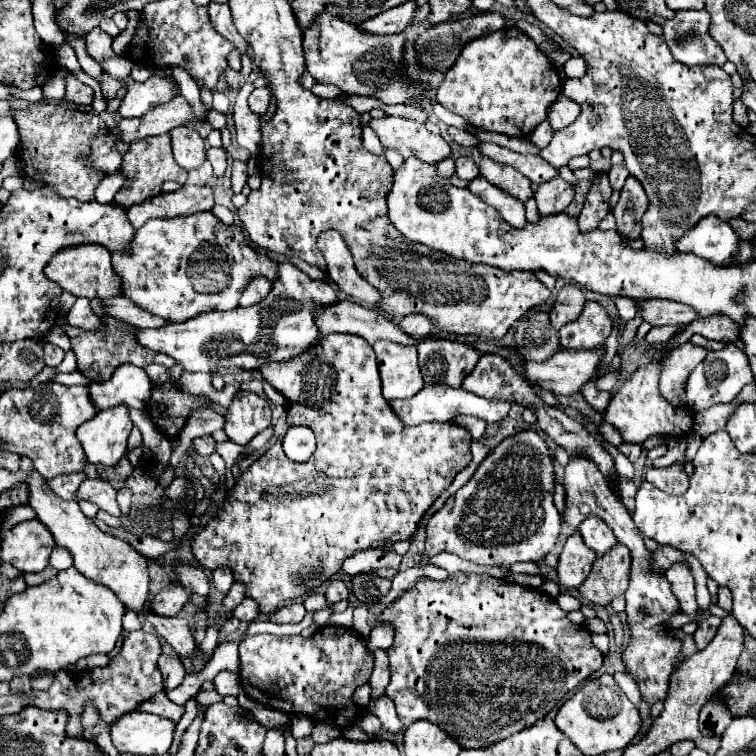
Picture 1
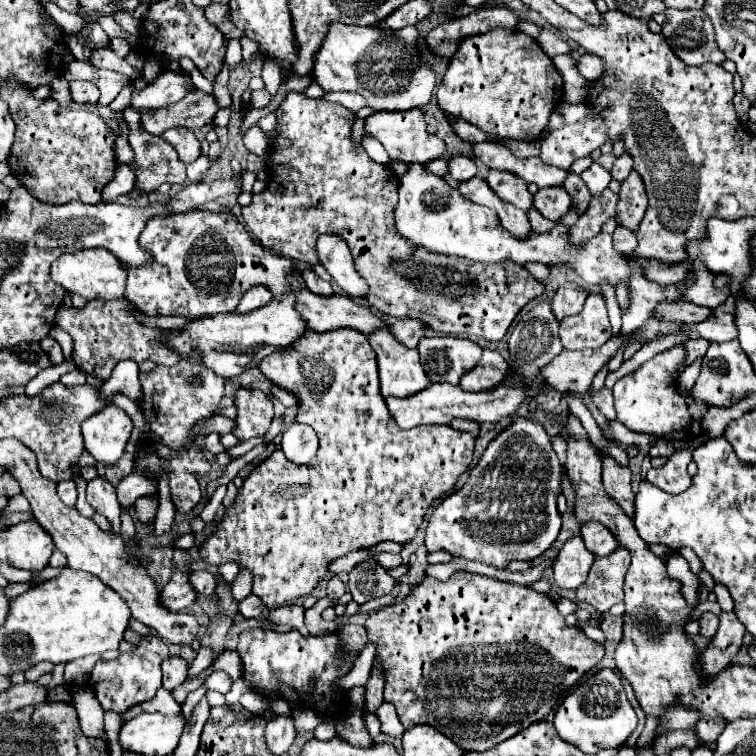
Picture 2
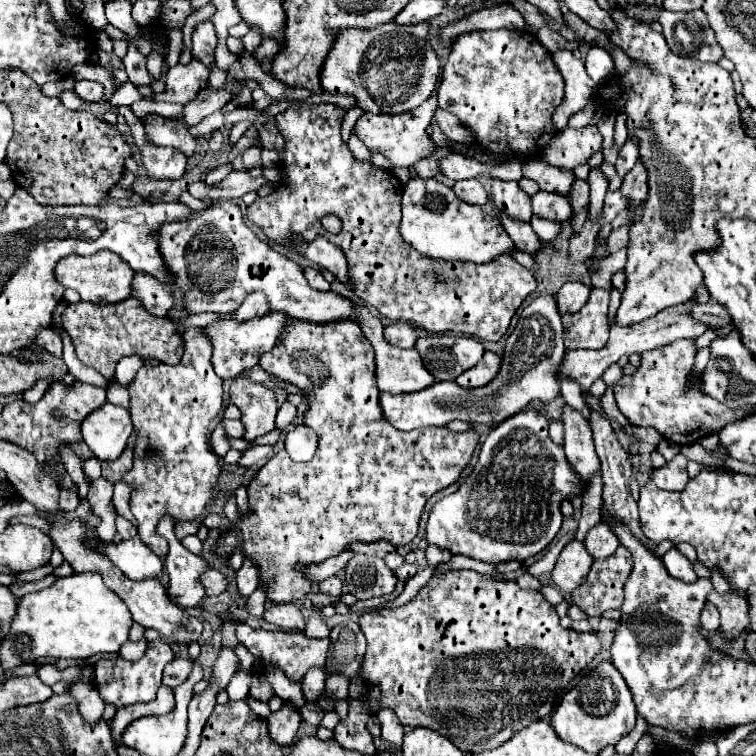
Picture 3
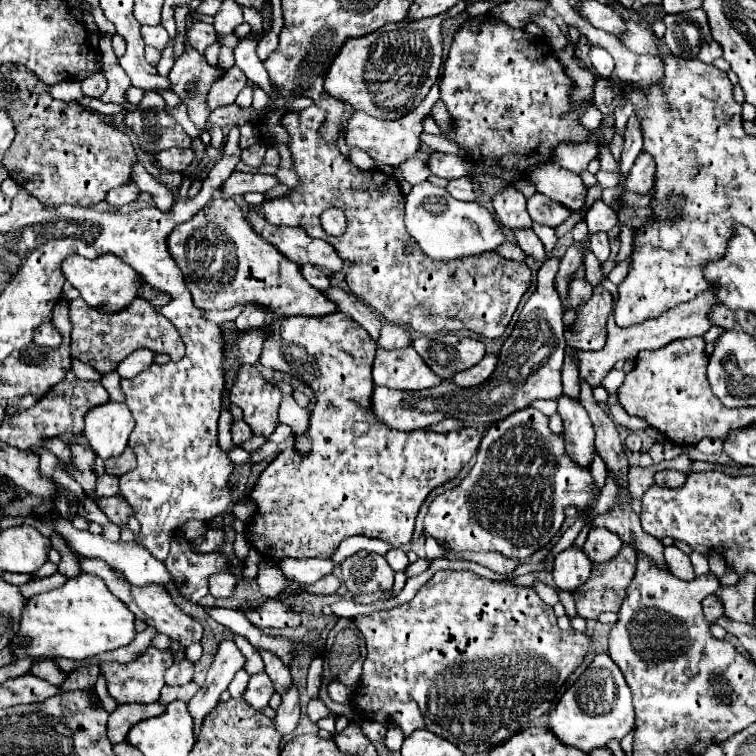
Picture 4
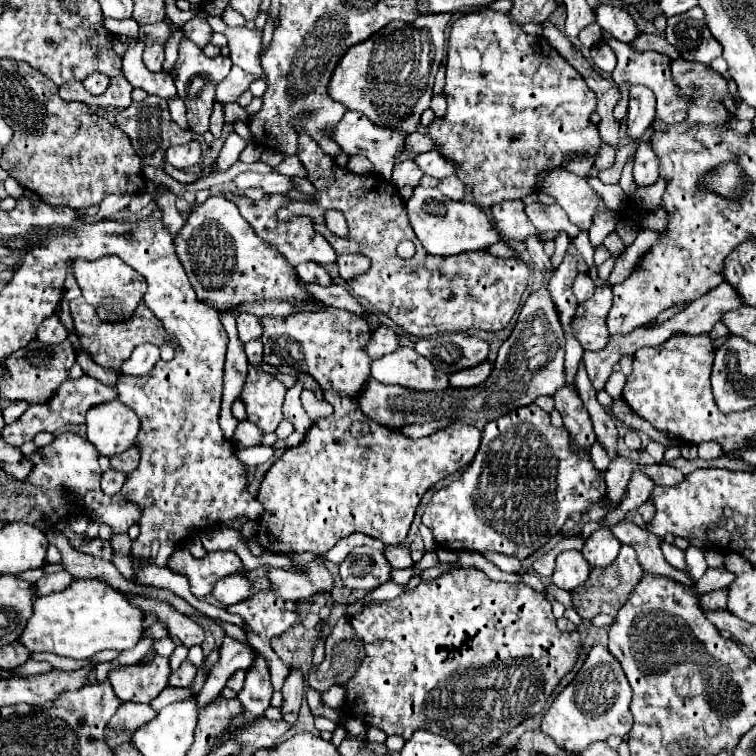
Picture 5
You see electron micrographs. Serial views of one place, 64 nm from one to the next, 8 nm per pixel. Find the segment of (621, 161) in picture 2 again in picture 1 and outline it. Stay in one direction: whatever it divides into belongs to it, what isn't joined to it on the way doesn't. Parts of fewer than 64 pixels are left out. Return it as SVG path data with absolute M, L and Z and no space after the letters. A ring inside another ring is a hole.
M624 162L618 164L618 166L612 166L610 172L608 172L608 180L610 180L610 184L612 184L614 190L620 190L624 186L624 182L626 182L628 176L630 176L630 172L628 172L628 168L626 168Z

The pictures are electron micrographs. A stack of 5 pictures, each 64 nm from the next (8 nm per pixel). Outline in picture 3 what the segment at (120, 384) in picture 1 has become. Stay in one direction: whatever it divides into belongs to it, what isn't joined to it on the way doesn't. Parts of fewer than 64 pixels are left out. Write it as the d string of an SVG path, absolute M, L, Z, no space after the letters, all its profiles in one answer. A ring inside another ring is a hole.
M128 356L128 358L120 360L118 366L116 366L116 374L114 374L116 380L118 380L122 386L128 386L128 384L134 380L138 368L144 366L144 362L146 362L146 360L140 360L140 356Z

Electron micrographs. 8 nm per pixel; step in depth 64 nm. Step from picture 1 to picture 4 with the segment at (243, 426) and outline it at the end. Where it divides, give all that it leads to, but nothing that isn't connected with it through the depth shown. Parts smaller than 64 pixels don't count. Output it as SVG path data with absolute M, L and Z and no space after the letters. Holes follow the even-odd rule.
M244 364L232 386L230 400L242 408L244 422L250 424L254 436L270 436L278 426L280 388L268 382L258 368Z

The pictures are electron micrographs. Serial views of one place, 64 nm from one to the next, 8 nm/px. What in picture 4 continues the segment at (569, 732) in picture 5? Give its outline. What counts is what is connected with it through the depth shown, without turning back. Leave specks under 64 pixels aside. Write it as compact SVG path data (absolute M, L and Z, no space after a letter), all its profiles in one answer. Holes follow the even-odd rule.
M606 652L594 656L592 664L562 694L554 710L548 712L548 730L552 730L552 734L556 734L556 738L562 744L574 746L582 752L590 752L592 748L604 746L612 738L622 740L632 728L634 728L632 692L618 664Z

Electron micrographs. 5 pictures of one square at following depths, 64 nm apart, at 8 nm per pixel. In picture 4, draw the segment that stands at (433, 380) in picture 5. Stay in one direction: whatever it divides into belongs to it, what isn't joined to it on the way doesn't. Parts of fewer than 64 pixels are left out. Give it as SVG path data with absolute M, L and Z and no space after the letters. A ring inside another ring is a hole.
M412 346L402 350L376 350L372 378L376 386L396 390L424 390L442 382Z

